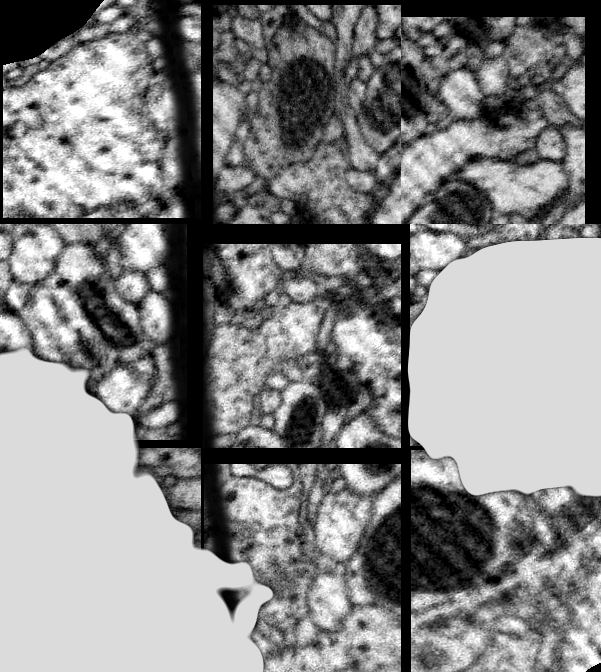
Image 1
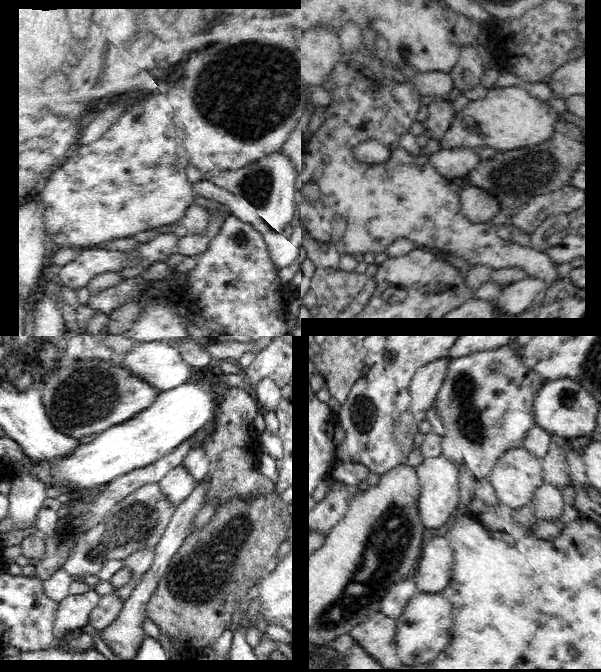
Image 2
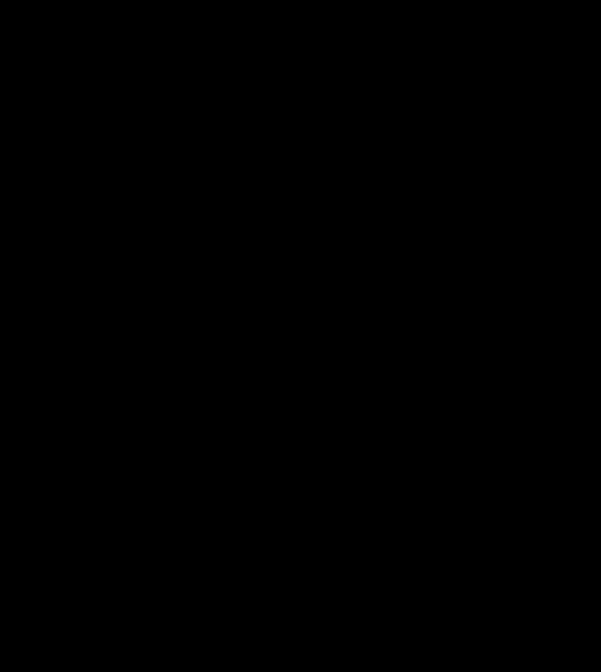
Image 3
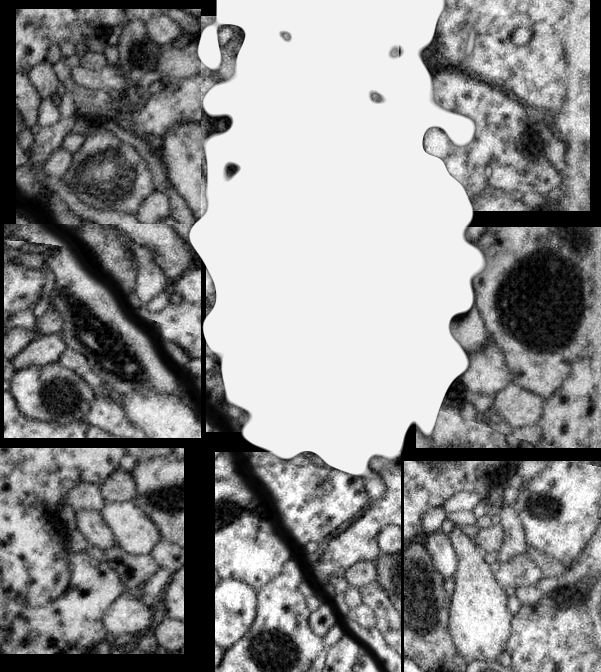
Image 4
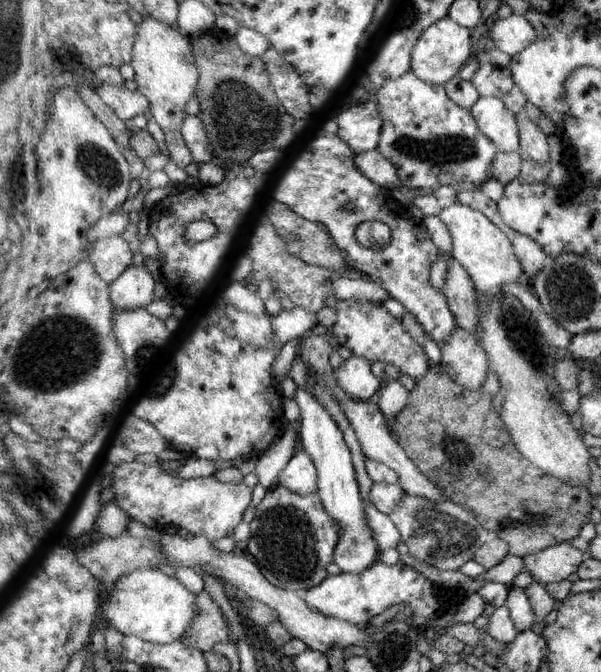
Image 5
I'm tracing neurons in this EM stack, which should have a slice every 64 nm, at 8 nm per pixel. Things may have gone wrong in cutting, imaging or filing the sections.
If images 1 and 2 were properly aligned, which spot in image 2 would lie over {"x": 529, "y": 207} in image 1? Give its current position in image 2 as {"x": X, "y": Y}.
{"x": 7, "y": 380}

